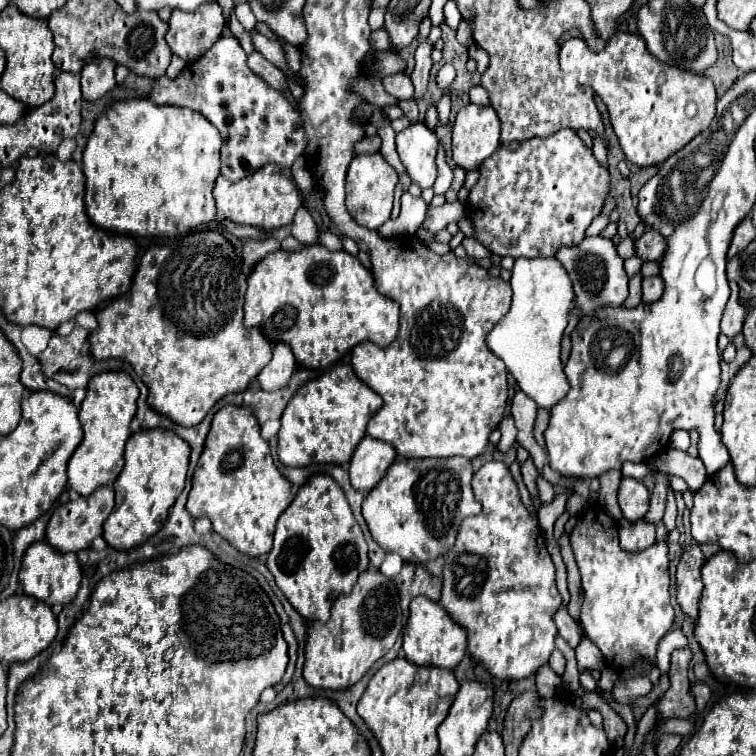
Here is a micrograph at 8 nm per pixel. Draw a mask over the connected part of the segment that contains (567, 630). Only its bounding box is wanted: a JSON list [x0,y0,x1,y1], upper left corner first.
[554,607,582,647]

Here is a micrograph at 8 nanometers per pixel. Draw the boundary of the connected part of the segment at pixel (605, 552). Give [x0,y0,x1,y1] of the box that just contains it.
[570,509,674,671]

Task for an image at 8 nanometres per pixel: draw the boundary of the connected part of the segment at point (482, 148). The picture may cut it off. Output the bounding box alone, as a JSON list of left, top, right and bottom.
[452,103,500,169]

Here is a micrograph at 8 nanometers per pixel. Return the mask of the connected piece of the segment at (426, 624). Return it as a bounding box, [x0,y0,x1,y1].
[404,597,466,669]

